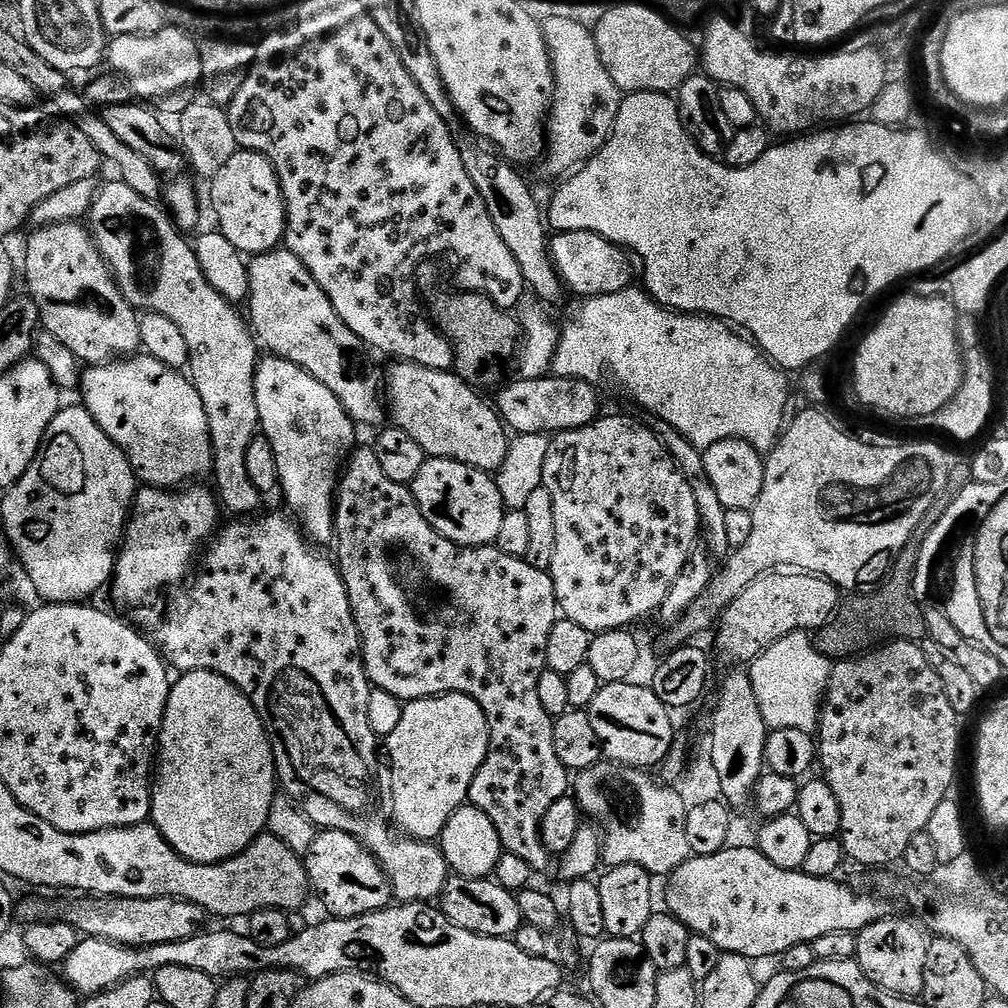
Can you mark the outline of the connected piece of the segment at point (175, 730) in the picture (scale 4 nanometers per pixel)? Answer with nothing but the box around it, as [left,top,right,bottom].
[151,672,278,864]

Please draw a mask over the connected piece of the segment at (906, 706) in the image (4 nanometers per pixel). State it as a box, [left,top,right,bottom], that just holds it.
[818,640,960,866]

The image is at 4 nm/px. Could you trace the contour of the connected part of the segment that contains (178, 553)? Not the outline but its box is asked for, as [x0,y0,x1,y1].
[110,486,222,608]

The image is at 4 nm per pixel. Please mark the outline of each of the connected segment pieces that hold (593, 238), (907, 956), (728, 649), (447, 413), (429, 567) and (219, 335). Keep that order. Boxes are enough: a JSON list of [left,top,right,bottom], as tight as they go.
[[550,230,633,298],[856,918,929,998],[716,570,841,662],[386,362,510,474],[332,446,570,874],[86,182,262,518]]

